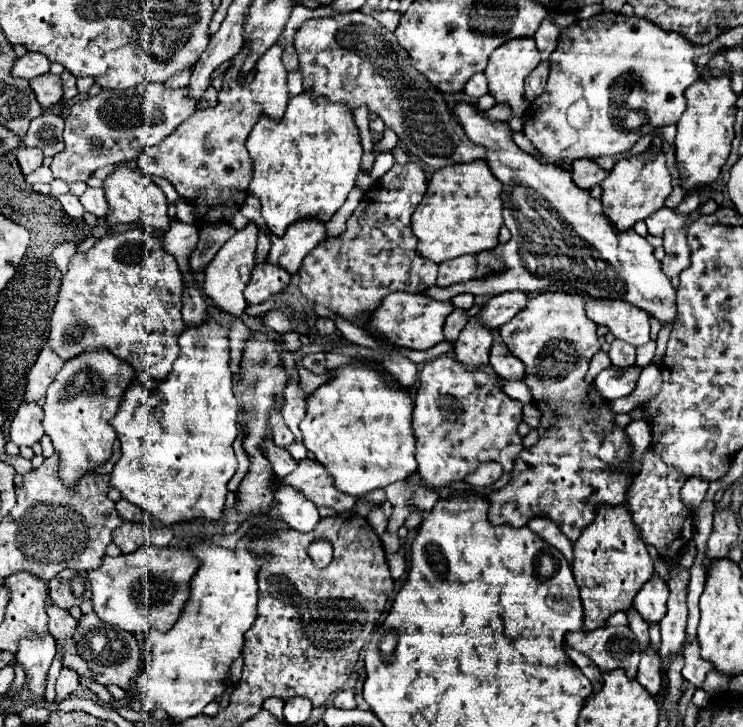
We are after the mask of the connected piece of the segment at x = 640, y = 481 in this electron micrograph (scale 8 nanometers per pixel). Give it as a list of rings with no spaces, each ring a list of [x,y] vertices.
[[[646,451],[644,465],[626,493],[626,505],[634,517],[634,523],[640,527],[642,539],[648,545],[654,545],[666,559],[676,559],[680,549],[692,539],[694,513],[686,509],[680,499],[680,489],[684,481],[686,479],[684,475],[680,475],[680,471],[664,467],[664,463],[660,463],[656,455],[652,455],[652,451]]]

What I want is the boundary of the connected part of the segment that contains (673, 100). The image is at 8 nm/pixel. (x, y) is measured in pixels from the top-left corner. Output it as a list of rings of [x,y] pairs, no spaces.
[[[602,13],[590,19],[580,19],[560,31],[558,47],[550,55],[550,77],[546,89],[522,117],[524,135],[542,153],[542,163],[572,163],[580,157],[596,159],[600,155],[612,157],[626,153],[650,131],[678,123],[686,109],[684,89],[700,77],[694,59],[712,51],[712,43],[704,47],[694,45],[680,33],[662,31],[658,25],[636,15],[622,17],[612,13],[604,19]]]

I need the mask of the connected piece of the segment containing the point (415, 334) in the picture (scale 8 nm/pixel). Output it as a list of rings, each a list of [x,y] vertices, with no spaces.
[[[396,291],[382,299],[382,305],[374,311],[370,329],[380,337],[388,337],[394,345],[408,349],[430,349],[444,339],[444,321],[454,311],[452,301],[436,301],[426,293]]]

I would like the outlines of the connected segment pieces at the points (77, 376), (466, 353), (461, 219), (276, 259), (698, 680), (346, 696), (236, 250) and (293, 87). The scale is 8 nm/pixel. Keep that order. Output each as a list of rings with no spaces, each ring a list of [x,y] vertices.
[[[98,349],[68,359],[64,369],[50,383],[44,403],[44,429],[50,435],[56,453],[60,453],[58,473],[68,487],[72,487],[80,475],[108,461],[116,439],[110,419],[116,415],[120,399],[132,377],[134,369],[130,363],[108,353],[108,349]]]
[[[472,315],[468,325],[462,329],[460,337],[456,339],[456,345],[454,345],[456,359],[466,367],[480,367],[488,363],[492,343],[494,343],[492,329],[484,327],[478,315]]]
[[[482,159],[438,169],[428,183],[422,203],[412,215],[412,231],[418,237],[420,255],[442,263],[458,255],[476,255],[496,247],[498,231],[504,225],[504,203],[500,195],[502,187]]]
[[[308,217],[292,223],[292,227],[286,229],[286,235],[276,237],[266,229],[266,223],[262,221],[258,225],[272,241],[268,257],[272,263],[280,263],[288,267],[290,273],[296,273],[302,259],[326,237],[326,223],[318,217]]]
[[[698,639],[690,641],[684,645],[682,651],[682,659],[684,659],[684,669],[682,669],[682,677],[686,681],[690,681],[696,687],[702,687],[706,673],[710,673],[714,669],[714,665],[706,659],[700,657],[700,643]]]
[[[348,689],[348,691],[340,691],[334,699],[334,705],[338,709],[354,709],[356,707],[356,701],[354,701],[354,691]]]
[[[248,223],[244,229],[238,229],[236,235],[230,237],[222,245],[222,249],[216,253],[216,257],[206,267],[206,271],[204,271],[206,279],[204,279],[202,289],[204,289],[204,295],[208,295],[218,309],[222,309],[226,313],[232,313],[232,315],[238,315],[252,331],[268,331],[259,319],[244,313],[246,311],[246,301],[244,301],[242,291],[248,285],[248,279],[250,279],[250,273],[252,273],[256,245],[258,245],[258,227],[254,223]]]
[[[300,69],[288,73],[288,89],[290,89],[290,97],[292,95],[298,95],[298,91],[304,89],[302,87],[302,73],[300,73]]]

